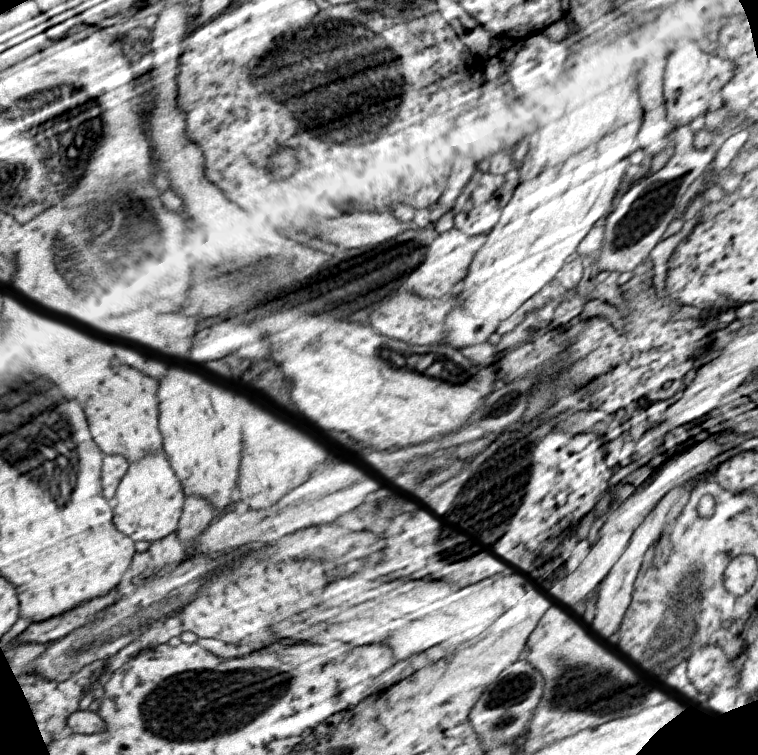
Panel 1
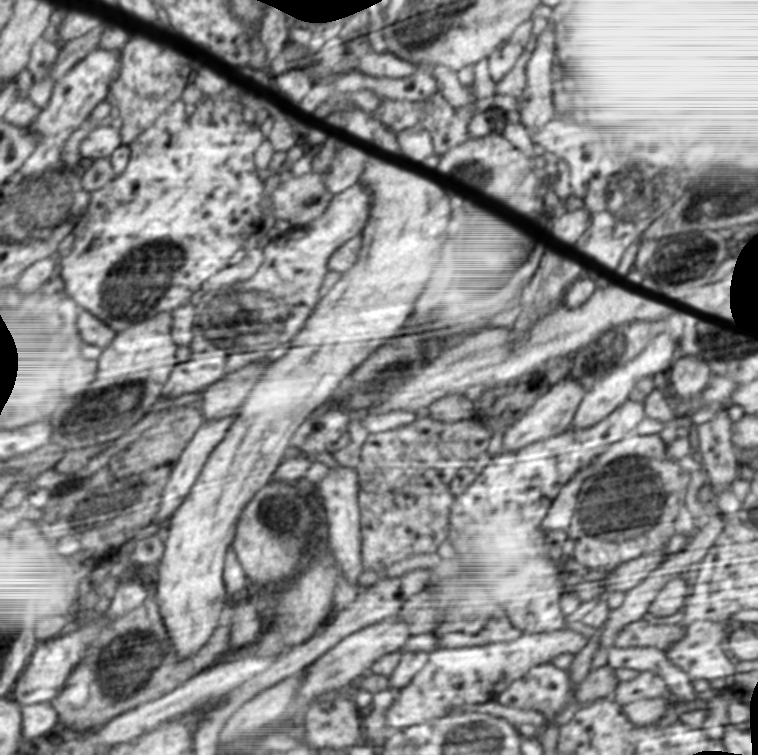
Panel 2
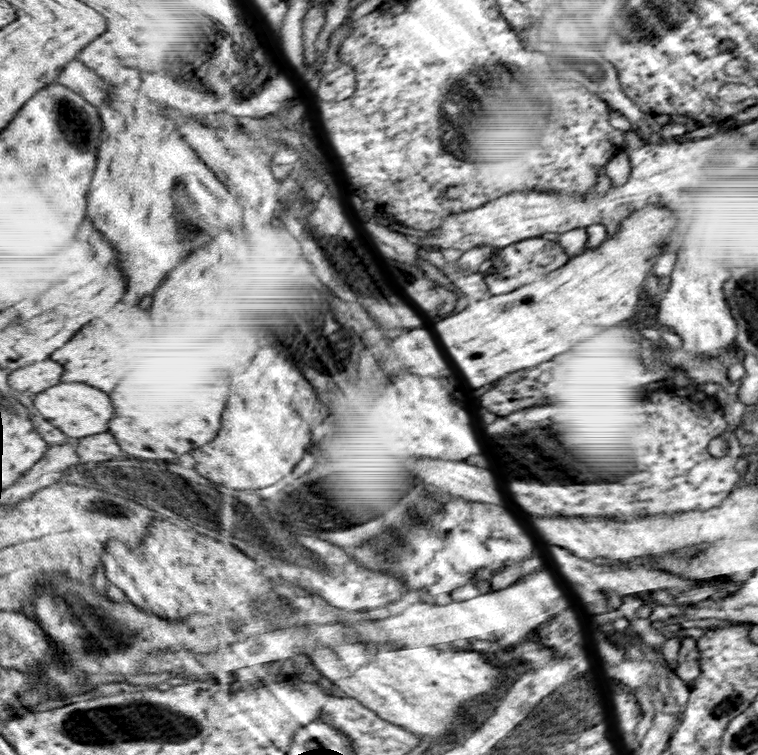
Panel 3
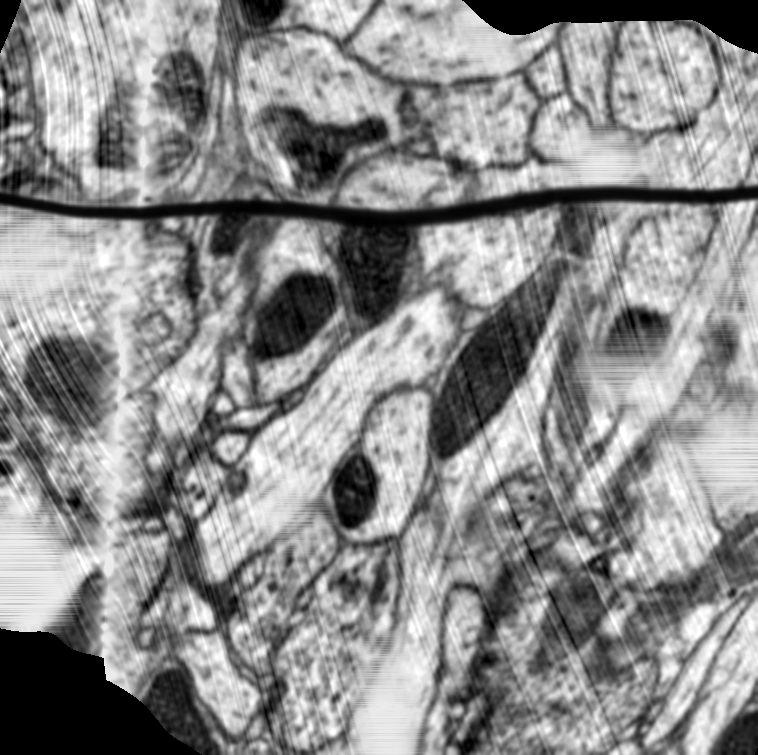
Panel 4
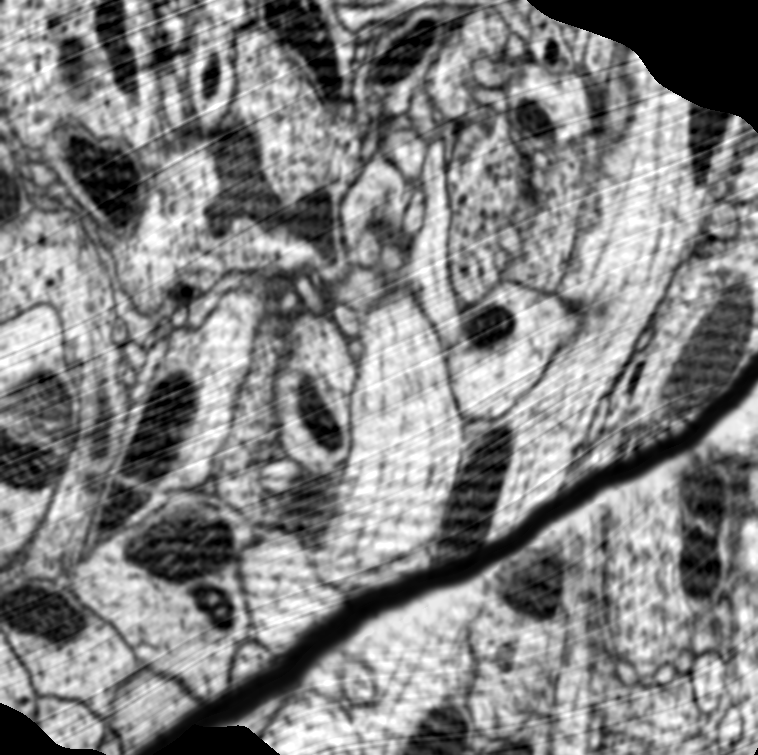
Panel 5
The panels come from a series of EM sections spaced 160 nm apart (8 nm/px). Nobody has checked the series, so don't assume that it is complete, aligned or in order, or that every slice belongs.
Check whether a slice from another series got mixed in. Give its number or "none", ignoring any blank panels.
2

